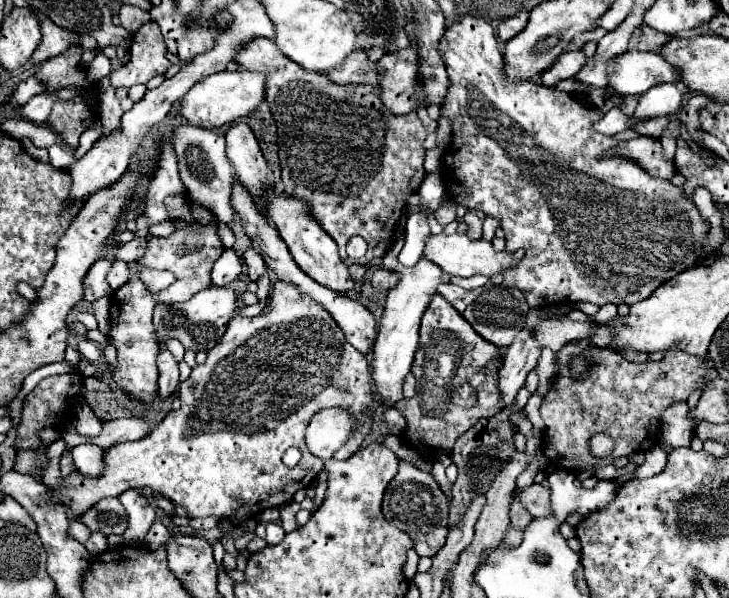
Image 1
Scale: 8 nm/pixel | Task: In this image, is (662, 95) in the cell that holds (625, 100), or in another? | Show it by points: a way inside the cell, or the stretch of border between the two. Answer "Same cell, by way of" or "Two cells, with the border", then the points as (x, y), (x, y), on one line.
Two cells, with the border (636, 119), (636, 112), (639, 100), (641, 100), (641, 94)

